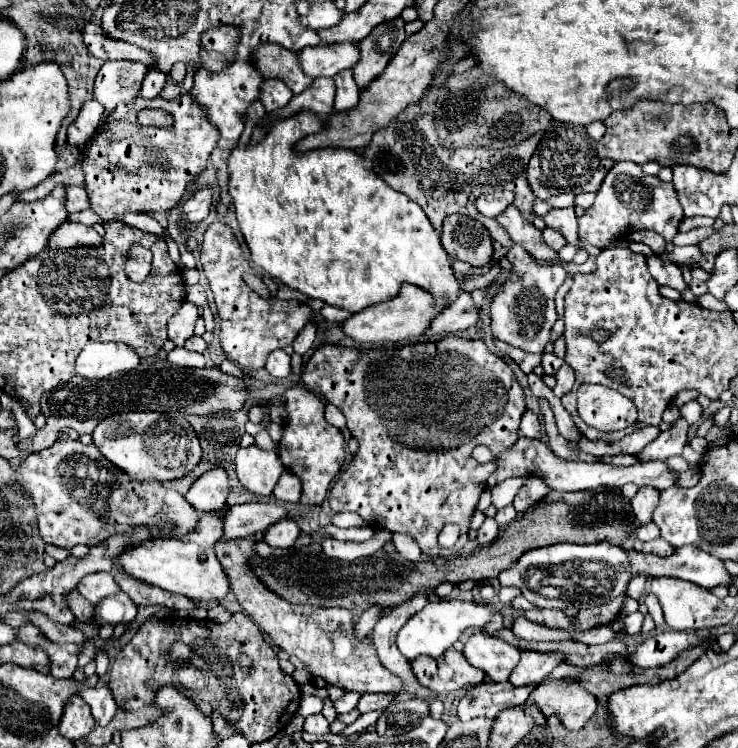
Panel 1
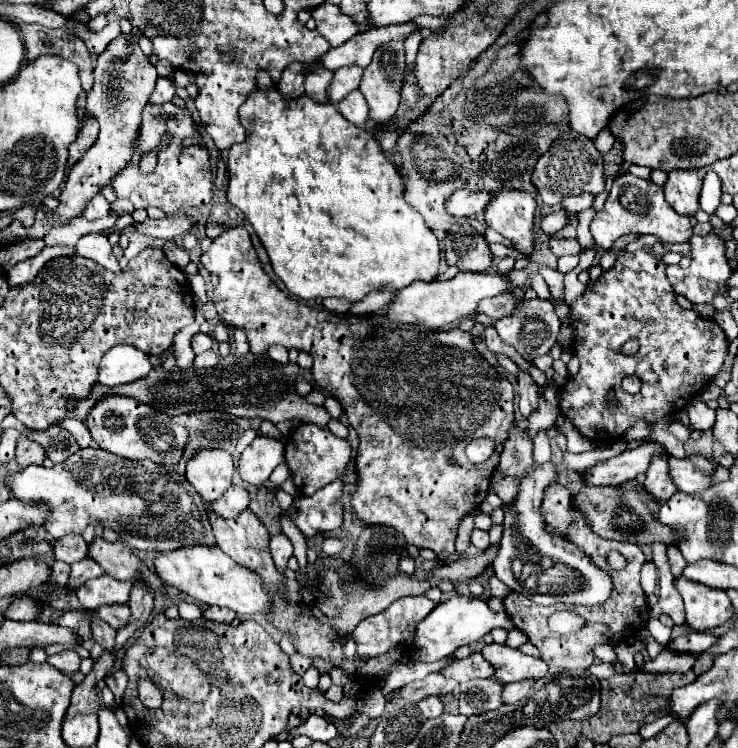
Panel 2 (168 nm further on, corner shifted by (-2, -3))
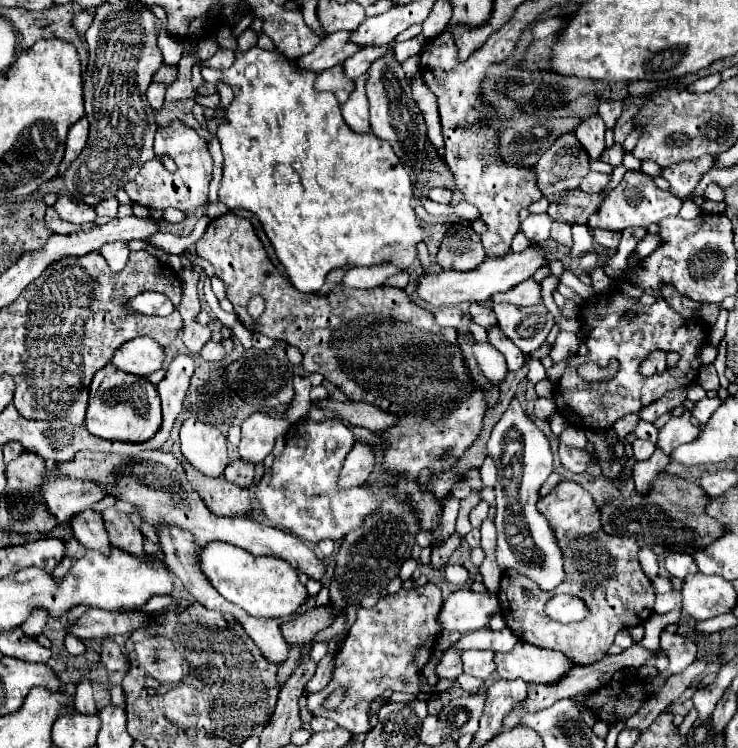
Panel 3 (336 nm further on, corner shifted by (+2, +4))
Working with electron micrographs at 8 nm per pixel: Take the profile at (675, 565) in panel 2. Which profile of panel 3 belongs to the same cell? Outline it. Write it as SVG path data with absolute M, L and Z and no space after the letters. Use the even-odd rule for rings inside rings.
M674 552L674 554L670 554L670 556L666 558L666 570L668 570L672 576L680 578L680 580L684 580L688 574L698 572L696 562L692 560L692 556L690 556L690 554L678 554L678 552Z

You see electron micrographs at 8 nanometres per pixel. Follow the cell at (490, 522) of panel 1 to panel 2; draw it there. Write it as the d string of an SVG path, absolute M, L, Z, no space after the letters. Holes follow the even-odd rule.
M474 529L474 533L472 533L472 545L474 545L474 547L478 547L480 551L488 549L488 545L490 545L490 539L488 539L488 531L482 531L482 529Z

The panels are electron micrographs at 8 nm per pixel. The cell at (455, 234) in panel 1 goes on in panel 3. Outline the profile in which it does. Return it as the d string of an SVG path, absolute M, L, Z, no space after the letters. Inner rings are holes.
M454 224L436 254L436 262L442 270L470 270L478 268L486 258L486 252L482 248L480 236L470 228L462 224Z

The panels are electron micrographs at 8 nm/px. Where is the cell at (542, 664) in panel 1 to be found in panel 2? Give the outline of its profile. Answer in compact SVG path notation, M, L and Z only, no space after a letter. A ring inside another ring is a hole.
M526 679L526 681L512 683L512 685L504 685L504 701L506 703L518 703L518 701L522 701L528 695L528 691L532 689L534 683L536 683L536 679Z

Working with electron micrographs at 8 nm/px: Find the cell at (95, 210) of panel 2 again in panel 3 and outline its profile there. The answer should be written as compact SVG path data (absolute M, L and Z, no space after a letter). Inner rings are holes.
M108 198L108 200L102 200L100 204L94 206L96 214L98 216L108 216L108 218L116 218L118 214L118 200L116 198Z

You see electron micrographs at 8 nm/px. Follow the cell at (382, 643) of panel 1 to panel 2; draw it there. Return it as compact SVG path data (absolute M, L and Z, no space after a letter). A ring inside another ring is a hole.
M434 695L424 697L422 701L418 701L418 707L422 709L422 713L424 713L426 717L438 717L438 715L444 711L444 705L442 705L440 697L434 697Z

